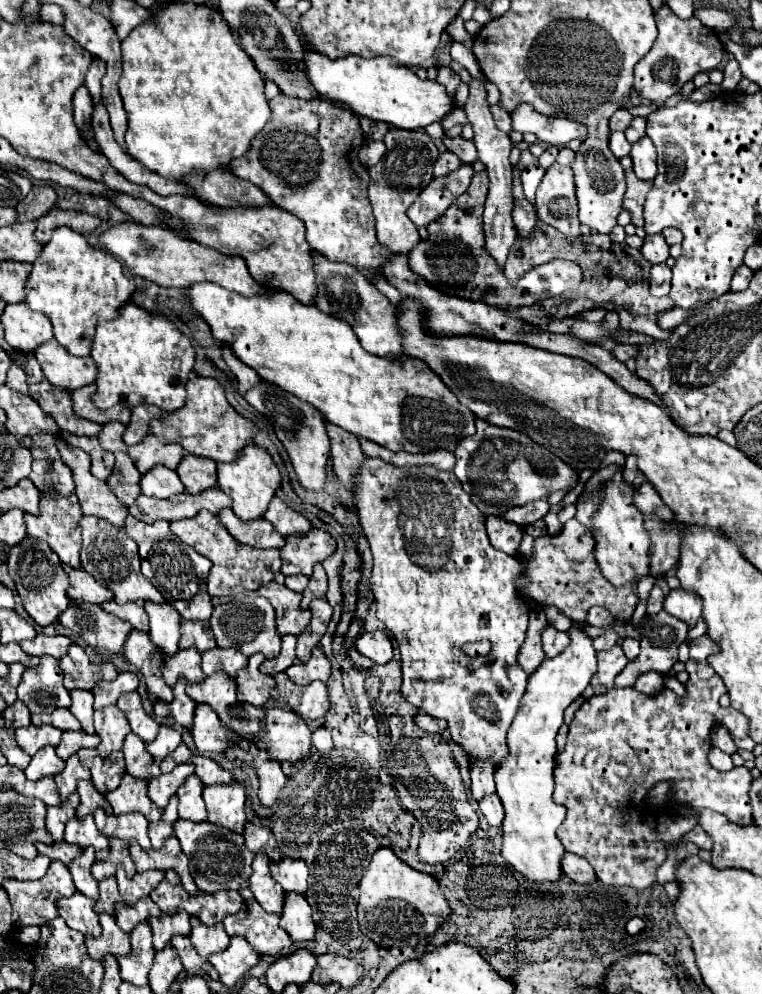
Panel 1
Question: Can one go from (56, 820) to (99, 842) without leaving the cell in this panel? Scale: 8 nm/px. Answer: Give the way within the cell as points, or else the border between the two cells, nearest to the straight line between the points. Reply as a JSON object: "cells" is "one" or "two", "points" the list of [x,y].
{"cells":"two","points":[[63,842],[65,828],[68,824],[68,821],[71,821],[72,819],[76,818]]}

